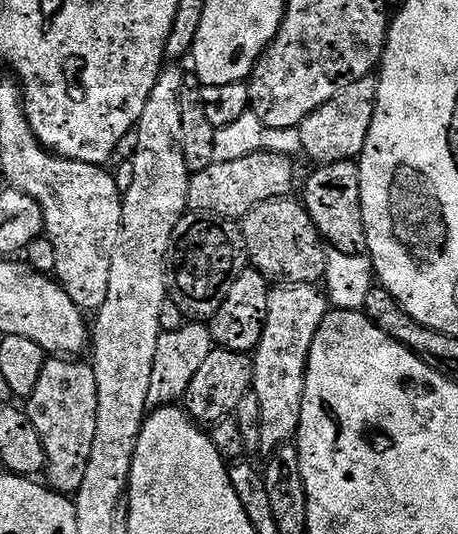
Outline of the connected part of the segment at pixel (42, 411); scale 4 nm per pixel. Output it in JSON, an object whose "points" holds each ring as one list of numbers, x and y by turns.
{"points":[[52,357,38,377,32,394,27,396,26,410,30,422,42,437,48,458,47,486,61,495,71,496,86,477,90,449,94,447,94,433,98,427,98,381,91,362,76,363,72,357]]}

